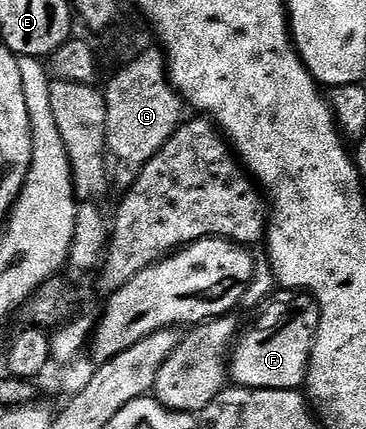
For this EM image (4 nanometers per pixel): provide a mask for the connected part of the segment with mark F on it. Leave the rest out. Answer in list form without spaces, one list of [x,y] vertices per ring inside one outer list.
[[[309,293],[291,295],[294,295],[291,299],[275,298],[267,302],[257,316],[258,327],[247,335],[246,332],[239,334],[228,360],[229,378],[237,386],[296,391],[305,384],[314,339],[318,336],[320,309]]]

